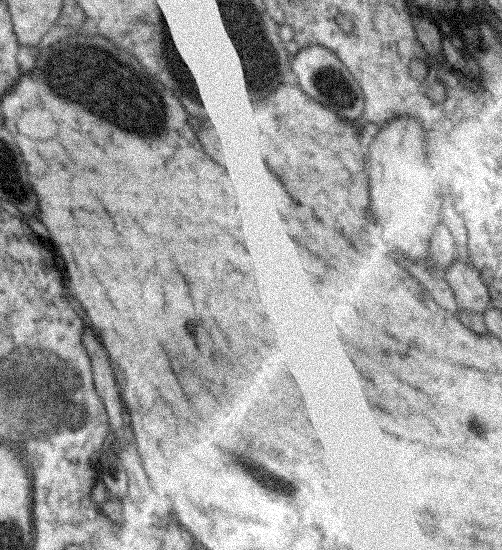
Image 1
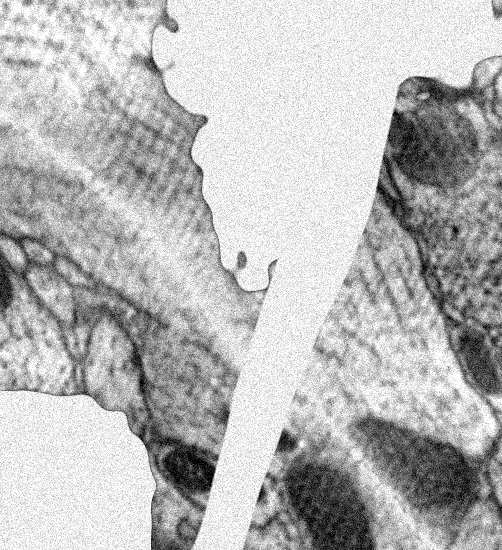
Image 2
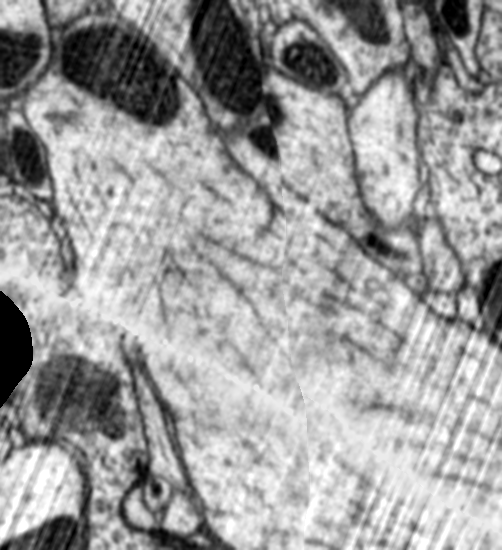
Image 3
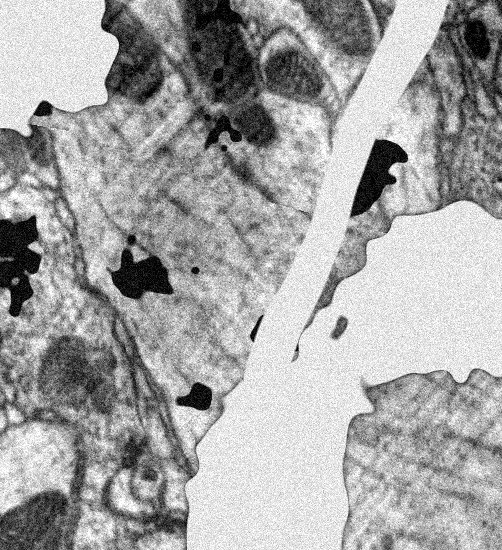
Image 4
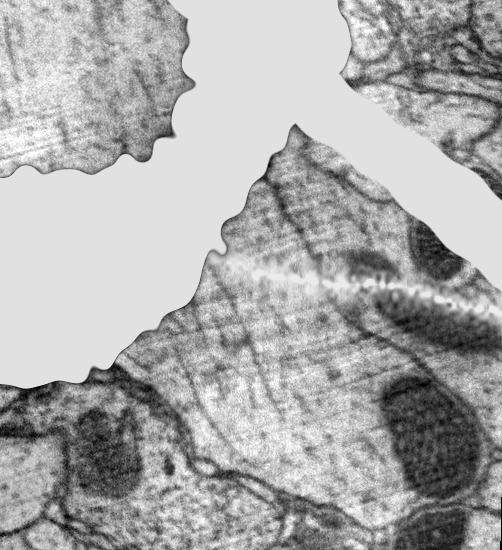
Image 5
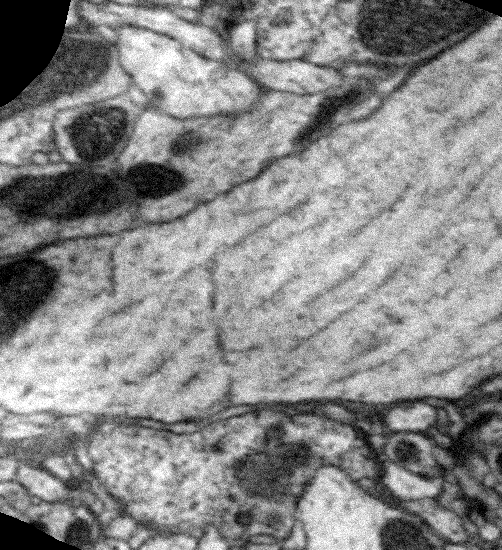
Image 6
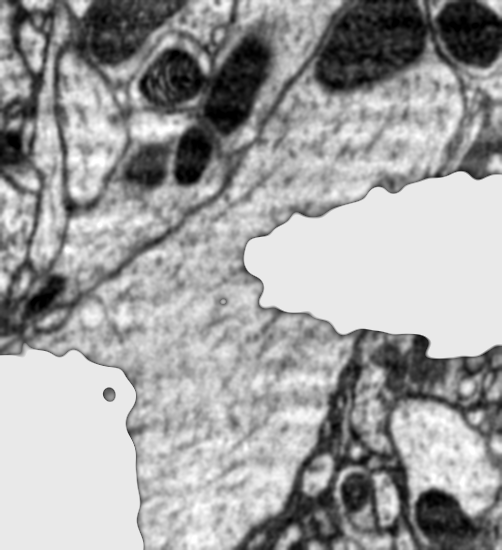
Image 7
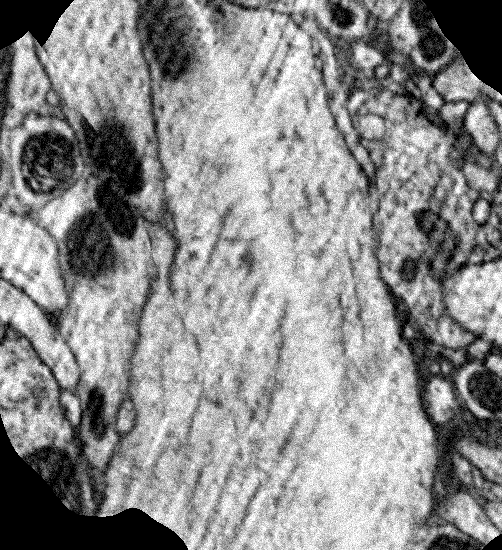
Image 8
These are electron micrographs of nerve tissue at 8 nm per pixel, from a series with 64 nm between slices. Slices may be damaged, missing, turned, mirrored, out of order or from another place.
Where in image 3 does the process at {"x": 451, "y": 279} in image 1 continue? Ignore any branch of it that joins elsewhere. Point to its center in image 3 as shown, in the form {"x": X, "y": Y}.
{"x": 441, "y": 267}

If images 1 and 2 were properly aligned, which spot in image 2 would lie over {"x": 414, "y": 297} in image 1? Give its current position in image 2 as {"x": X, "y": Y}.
{"x": 97, "y": 261}

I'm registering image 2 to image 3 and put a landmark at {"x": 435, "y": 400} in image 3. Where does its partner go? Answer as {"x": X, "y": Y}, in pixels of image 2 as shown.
{"x": 25, "y": 155}

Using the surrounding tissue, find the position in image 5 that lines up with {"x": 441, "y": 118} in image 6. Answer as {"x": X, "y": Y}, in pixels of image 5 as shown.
{"x": 154, "y": 61}

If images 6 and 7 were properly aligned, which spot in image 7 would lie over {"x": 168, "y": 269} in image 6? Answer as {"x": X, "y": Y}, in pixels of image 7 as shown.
{"x": 275, "y": 196}

